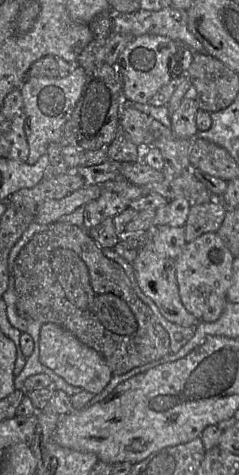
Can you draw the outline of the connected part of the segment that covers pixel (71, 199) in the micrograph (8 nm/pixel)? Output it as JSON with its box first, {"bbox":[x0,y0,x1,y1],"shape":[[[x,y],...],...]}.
{"bbox":[34,185,101,225],"shape":[[[85,185],[65,198],[46,200],[39,205],[34,222],[40,225],[51,225],[78,208],[96,200],[100,193],[101,185]]]}

